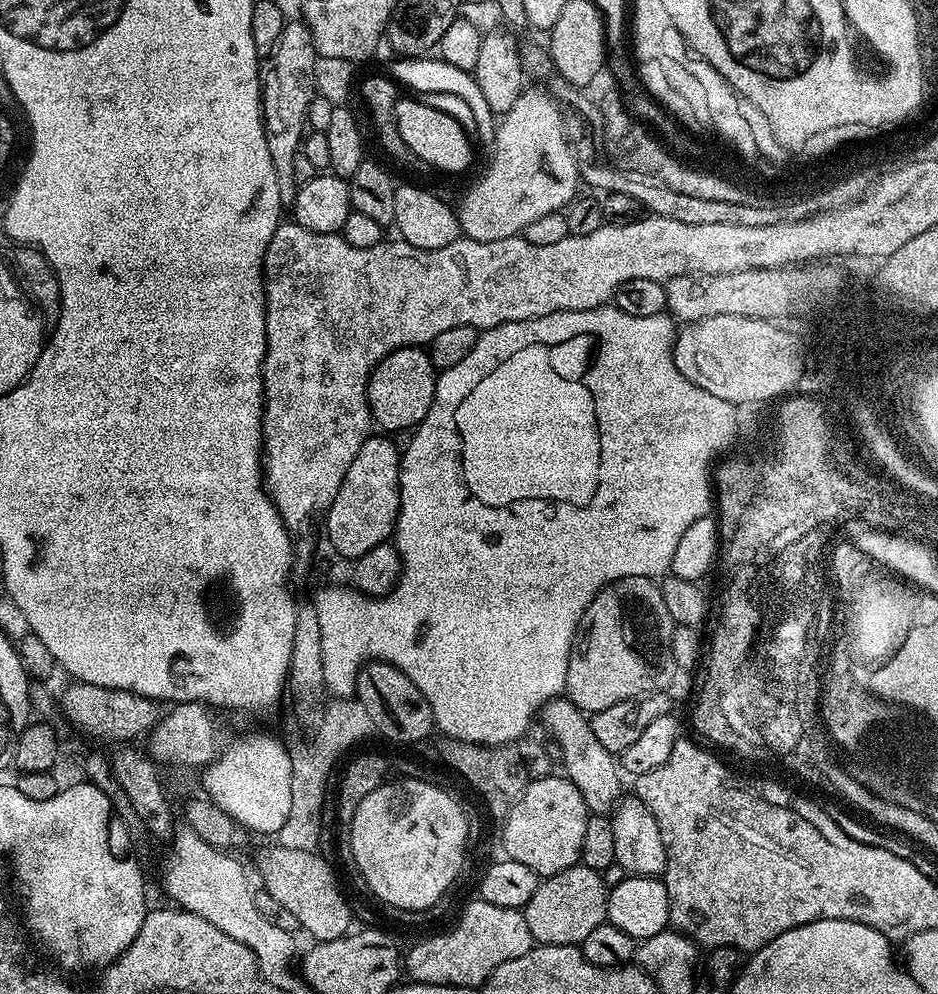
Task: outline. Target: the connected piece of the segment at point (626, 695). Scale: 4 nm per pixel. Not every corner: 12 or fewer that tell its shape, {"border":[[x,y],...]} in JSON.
{"border":[[651,576],[582,614],[567,699],[591,714],[663,692],[678,669]]}

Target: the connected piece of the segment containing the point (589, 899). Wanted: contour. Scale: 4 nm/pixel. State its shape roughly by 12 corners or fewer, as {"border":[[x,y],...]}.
{"border":[[579,862],[537,883],[522,909],[537,945],[583,945],[609,891]]}

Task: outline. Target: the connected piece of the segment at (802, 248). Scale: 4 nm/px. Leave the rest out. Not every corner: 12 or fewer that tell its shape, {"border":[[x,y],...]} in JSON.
{"border":[[849,208],[438,250],[282,222],[262,475],[327,513],[391,352],[856,249]]}

